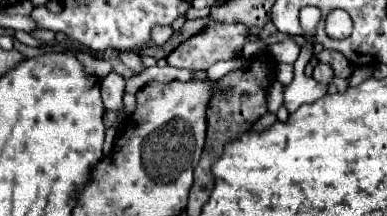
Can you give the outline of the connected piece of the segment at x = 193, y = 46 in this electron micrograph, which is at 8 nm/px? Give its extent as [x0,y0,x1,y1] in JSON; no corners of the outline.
[169,22,249,70]

